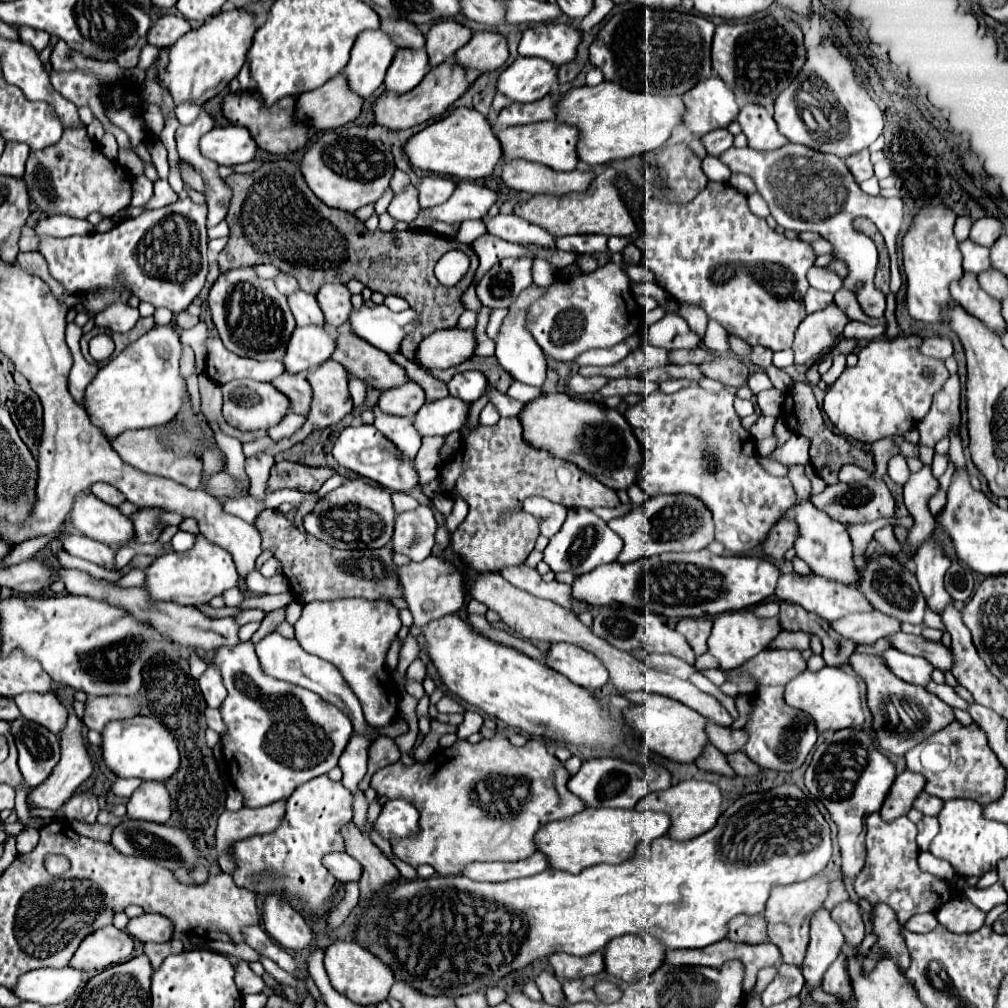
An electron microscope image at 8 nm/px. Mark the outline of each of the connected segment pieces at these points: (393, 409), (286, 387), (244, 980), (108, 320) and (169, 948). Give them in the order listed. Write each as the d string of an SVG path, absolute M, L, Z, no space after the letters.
M405 383L405 387L395 387L393 391L383 391L377 407L387 415L411 417L425 403L425 393L417 383Z
M303 373L299 375L279 375L271 381L271 385L275 389L279 389L283 395L289 397L291 401L291 411L293 413L299 413L299 415L305 415L305 411L309 409L309 399L311 399L311 387L305 379Z
M237 957L237 963L235 963L235 983L241 993L261 993L267 987L265 981L251 971L249 961L241 957Z
M113 303L105 311L97 313L93 319L95 319L97 327L105 327L105 329L111 329L111 331L125 333L137 323L139 311L125 305L125 303Z
M171 939L165 943L145 943L143 949L145 949L145 955L149 957L153 969L159 969L159 965L163 963L165 957L169 957L173 953L181 953L185 949L185 945L181 939Z

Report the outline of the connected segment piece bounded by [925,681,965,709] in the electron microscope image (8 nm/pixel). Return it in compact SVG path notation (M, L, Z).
M931 681L931 683L927 683L925 689L927 689L929 693L933 693L933 695L937 695L939 699L943 699L947 705L965 709L965 701L963 701L947 683L935 683L935 681Z

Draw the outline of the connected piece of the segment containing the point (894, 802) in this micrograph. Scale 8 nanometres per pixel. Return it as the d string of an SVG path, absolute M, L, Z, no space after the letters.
M903 771L897 775L895 783L889 789L889 795L881 807L881 817L885 821L893 821L901 815L907 815L909 809L913 807L913 801L925 787L925 777L913 771Z

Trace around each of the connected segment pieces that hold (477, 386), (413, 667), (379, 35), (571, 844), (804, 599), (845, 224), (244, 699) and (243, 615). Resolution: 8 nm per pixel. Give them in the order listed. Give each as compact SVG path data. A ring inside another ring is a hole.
M465 371L465 373L457 373L447 383L447 387L449 387L449 395L473 403L485 393L487 377L481 371Z
M415 659L415 661L409 665L407 675L409 675L409 679L423 683L423 679L425 679L425 663L419 661L419 659Z
M363 31L353 45L351 59L345 67L349 87L353 87L357 95L369 97L383 83L395 53L397 45L385 31Z
M587 807L585 811L543 825L537 835L535 843L541 853L549 857L549 865L561 871L579 873L587 867L599 863L623 863L631 859L631 839L635 843L651 845L657 837L665 835L671 827L671 817L663 811L637 811L637 809L593 809Z
M785 573L781 575L779 583L777 583L777 591L775 595L783 601L791 601L791 603L797 603L801 607L805 607L807 611L813 611L817 613L819 617L827 619L829 623L831 621L837 621L845 615L851 615L851 613L871 613L873 607L869 607L867 599L857 591L857 587L851 587L851 585L845 585L845 583L839 583L835 579L827 579L827 577L821 577L817 573L809 573L809 575L799 575L799 573Z
M789 143L777 151L767 153L753 151L751 147L731 147L729 151L725 151L725 155L721 155L721 161L733 173L745 173L755 181L757 191L767 201L771 215L781 227L797 233L813 231L819 233L821 239L829 241L833 245L833 259L847 265L847 277L843 277L843 287L855 291L857 281L863 281L863 287L855 291L863 313L873 319L883 317L885 293L879 291L873 283L877 271L877 247L865 233L853 227L853 221L857 217L867 217L877 225L877 229L881 229L881 235L885 237L891 255L891 291L897 293L901 287L901 273L897 267L897 237L903 223L903 201L899 197L885 199L881 195L865 195L855 183L843 159L839 159L837 155L811 151L803 145Z
M251 643L219 649L213 663L221 667L223 683L229 691L221 703L227 725L223 757L231 783L243 791L247 807L281 801L297 785L337 767L353 733L351 719L337 705L313 691L265 675ZM317 727L323 727L323 733L315 733Z
M243 609L235 615L235 621L237 625L245 625L249 621L263 621L263 617L265 617L265 611L261 609Z

